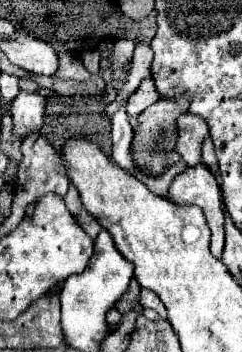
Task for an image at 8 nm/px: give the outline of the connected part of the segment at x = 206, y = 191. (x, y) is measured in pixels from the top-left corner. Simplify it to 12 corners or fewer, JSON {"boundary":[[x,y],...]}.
{"boundary":[[206,165],[188,167],[168,187],[174,203],[194,203],[212,231],[212,255],[224,249],[218,181]]}

